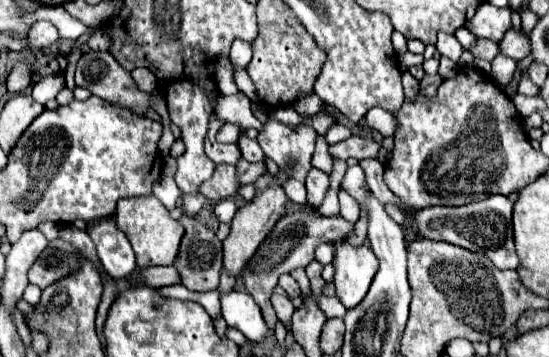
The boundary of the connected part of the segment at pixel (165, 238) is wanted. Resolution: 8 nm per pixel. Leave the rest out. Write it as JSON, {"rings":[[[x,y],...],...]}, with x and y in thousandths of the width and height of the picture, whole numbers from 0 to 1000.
{"rings":[[[250,549],[250,555],[217,560],[209,588],[209,627],[220,650],[228,650],[235,683],[242,689],[253,751],[308,745],[319,734],[333,639],[322,616],[308,611],[304,583],[282,549]]]}

